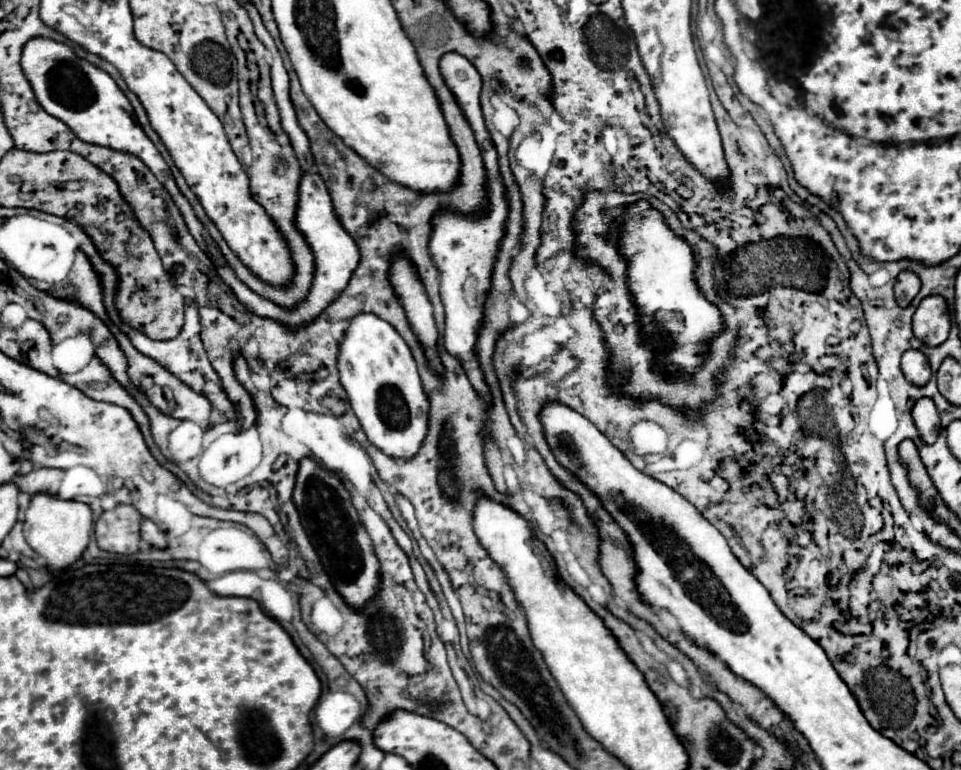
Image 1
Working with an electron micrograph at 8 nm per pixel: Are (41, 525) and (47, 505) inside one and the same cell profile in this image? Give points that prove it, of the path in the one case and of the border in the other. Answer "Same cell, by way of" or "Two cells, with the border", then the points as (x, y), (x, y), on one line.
Same cell, by way of (44, 515)

